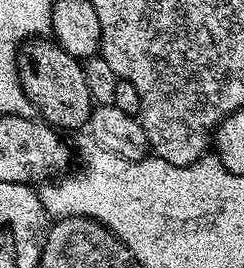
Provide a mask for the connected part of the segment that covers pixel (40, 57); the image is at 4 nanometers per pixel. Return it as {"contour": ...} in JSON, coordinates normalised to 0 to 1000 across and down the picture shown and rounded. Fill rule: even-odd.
{"contour":[[[127,138],[74,179],[74,284],[90,343],[172,455],[258,493],[303,489],[316,474],[348,478],[365,463],[369,422],[393,388],[361,347],[336,235],[262,198],[254,172],[217,142]]]}

